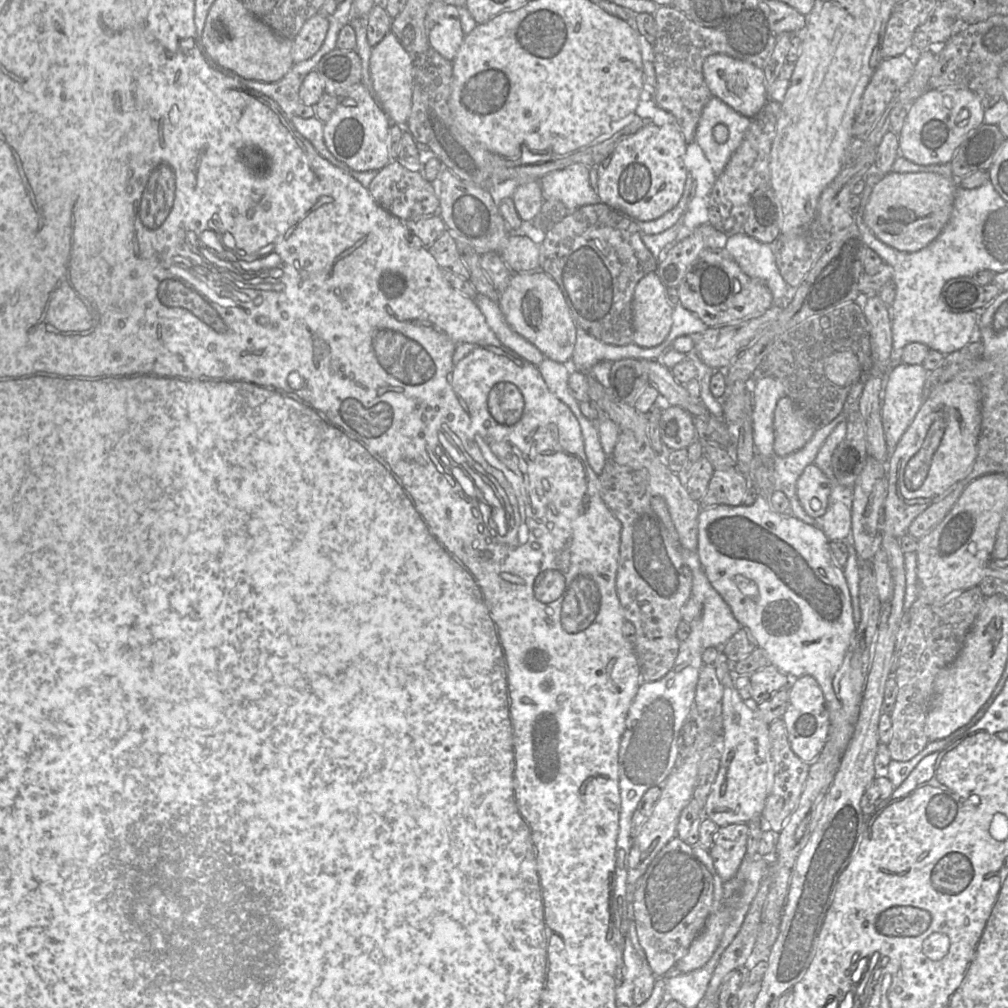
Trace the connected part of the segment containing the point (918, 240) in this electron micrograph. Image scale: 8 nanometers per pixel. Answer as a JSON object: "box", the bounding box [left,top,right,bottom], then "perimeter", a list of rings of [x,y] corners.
{"box":[862,172,957,252],"perimeter":[[[889,172],[885,174],[881,180],[872,189],[871,195],[863,208],[862,220],[869,227],[872,233],[887,245],[903,252],[915,252],[930,244],[942,231],[944,226],[949,221],[952,213],[955,192],[957,186],[957,179],[948,179],[935,172]]]}

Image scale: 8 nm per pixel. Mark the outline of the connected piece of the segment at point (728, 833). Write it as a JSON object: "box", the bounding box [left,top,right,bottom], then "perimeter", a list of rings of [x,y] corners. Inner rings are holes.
{"box":[708,823,748,882],"perimeter":[[[735,823],[722,826],[715,834],[714,843],[708,850],[714,868],[727,882],[737,872],[747,853],[748,824]]]}

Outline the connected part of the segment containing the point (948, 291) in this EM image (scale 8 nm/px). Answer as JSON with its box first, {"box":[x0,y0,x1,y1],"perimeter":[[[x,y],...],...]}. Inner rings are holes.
{"box":[941,277,1001,313],"perimeter":[[[957,277],[943,285],[941,298],[948,310],[963,313],[983,310],[1001,292],[993,283],[980,285],[971,277]]]}

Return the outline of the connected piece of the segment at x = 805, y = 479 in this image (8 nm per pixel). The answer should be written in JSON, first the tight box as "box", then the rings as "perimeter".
{"box":[796,464,831,518],"perimeter":[[[814,464],[804,469],[796,484],[801,506],[813,518],[825,514],[831,490],[831,480]]]}

